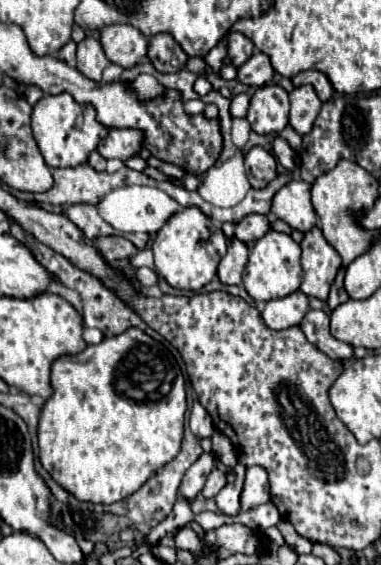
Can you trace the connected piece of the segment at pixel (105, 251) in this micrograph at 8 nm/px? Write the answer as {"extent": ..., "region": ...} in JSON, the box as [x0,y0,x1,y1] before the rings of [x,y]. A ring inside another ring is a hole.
{"extent":[93,237,139,261],"region":[[[101,237],[101,239],[93,241],[93,245],[101,251],[105,261],[131,259],[139,253],[139,249],[125,237]]]}

